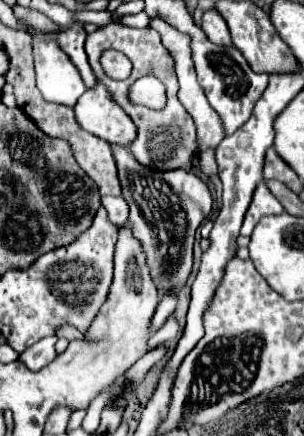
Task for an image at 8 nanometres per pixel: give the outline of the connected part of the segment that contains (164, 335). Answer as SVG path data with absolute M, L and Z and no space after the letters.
M170 316L170 318L166 320L166 324L164 324L158 332L154 332L154 336L148 340L148 350L154 350L154 348L162 346L164 342L174 340L176 334L178 334L178 324L176 324L176 320Z

